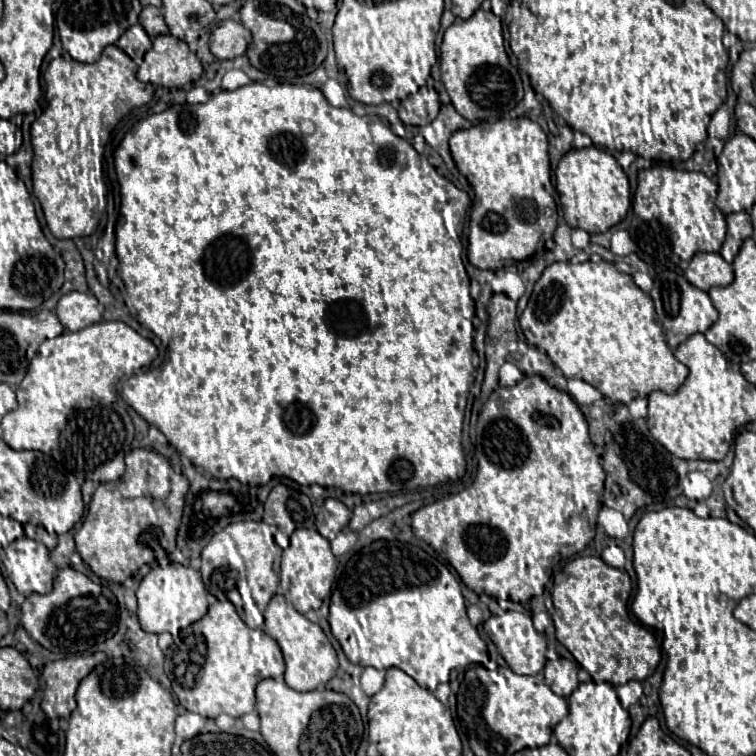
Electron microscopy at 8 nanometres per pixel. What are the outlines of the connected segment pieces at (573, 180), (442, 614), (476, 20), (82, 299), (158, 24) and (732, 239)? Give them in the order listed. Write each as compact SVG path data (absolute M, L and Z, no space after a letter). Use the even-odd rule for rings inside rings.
M597 147L571 149L557 165L557 191L563 205L565 221L569 227L579 227L587 233L605 233L617 225L631 207L631 191L627 175L623 173L617 159Z
M375 541L353 553L341 573L335 593L331 595L331 633L355 665L371 665L375 669L399 667L421 687L435 689L439 683L450 682L469 665L482 665L496 670L498 665L489 657L485 641L469 623L461 583L445 563L427 555L421 547L401 541Z
M477 9L473 17L465 21L455 19L455 23L445 29L439 49L443 85L451 97L453 107L471 123L503 119L515 105L521 103L521 77L517 75L517 69L509 63L501 35L501 21L491 11Z
M71 291L61 297L55 309L59 321L69 331L81 331L103 319L103 307L91 293Z
M149 5L149 7L145 7L145 9L141 11L139 23L141 23L143 29L147 31L147 35L151 35L151 39L169 33L169 29L167 29L167 25L165 25L165 21L163 21L161 11L159 11L157 7L153 7L153 5Z
M745 211L727 215L727 237L721 247L721 255L727 263L733 263L737 251L741 249L743 241L751 237L751 233L753 233L753 225Z

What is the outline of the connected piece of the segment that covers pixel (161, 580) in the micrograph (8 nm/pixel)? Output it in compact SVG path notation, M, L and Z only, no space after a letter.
M176 547L169 558L169 567L155 567L155 581L153 581L153 569L143 577L137 589L137 601L139 601L137 617L143 631L157 633L157 635L167 631L172 635L175 643L181 629L199 621L207 613L207 591L205 591L200 573L201 555L185 557L181 549Z

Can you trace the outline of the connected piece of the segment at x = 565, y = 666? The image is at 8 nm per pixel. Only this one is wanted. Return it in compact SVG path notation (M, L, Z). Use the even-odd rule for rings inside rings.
M557 659L557 661L547 661L547 665L543 669L543 677L553 693L557 693L561 697L569 697L575 691L575 687L579 685L577 671L579 671L577 663L569 661L569 659Z

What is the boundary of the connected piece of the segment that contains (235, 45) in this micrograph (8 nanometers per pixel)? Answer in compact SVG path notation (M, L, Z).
M223 21L219 27L213 29L209 47L217 59L235 59L245 53L249 43L251 43L251 33L241 23Z

